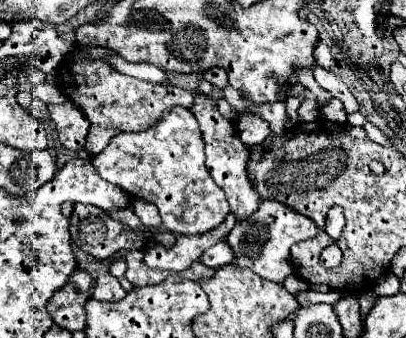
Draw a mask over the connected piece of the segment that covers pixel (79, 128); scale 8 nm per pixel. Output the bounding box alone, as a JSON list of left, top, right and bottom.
[48,99,90,151]

